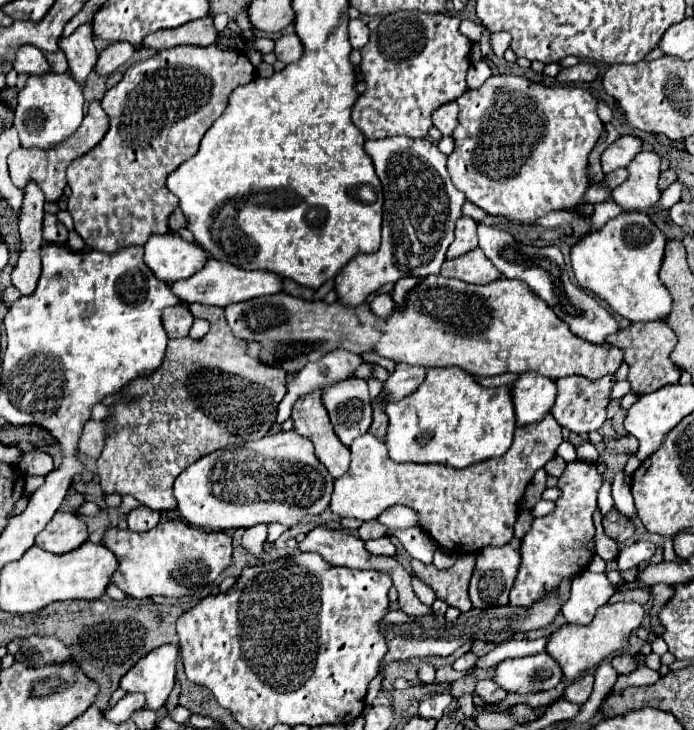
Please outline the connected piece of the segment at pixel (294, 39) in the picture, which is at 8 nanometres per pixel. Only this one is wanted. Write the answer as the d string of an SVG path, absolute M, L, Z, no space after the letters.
M295 33L281 35L277 39L277 43L275 43L275 55L283 63L295 63L295 61L299 61L301 55L303 55L303 43L301 43L301 39Z

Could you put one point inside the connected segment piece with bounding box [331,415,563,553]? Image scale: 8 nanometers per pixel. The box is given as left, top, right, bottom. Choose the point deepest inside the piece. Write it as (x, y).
(467, 509)

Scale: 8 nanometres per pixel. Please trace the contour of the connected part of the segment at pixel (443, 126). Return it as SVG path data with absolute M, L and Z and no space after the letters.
M455 101L445 103L443 107L439 107L439 109L433 113L433 125L435 125L443 135L451 135L453 129L457 127L457 113L459 113L459 107L457 107Z

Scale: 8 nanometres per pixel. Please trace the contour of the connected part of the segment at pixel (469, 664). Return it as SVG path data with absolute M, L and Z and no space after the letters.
M469 651L469 653L461 655L459 659L455 659L453 669L455 669L455 671L465 671L465 673L469 673L469 671L473 671L473 669L475 669L477 661L479 661L479 657L477 657L475 653L471 653L471 651Z

